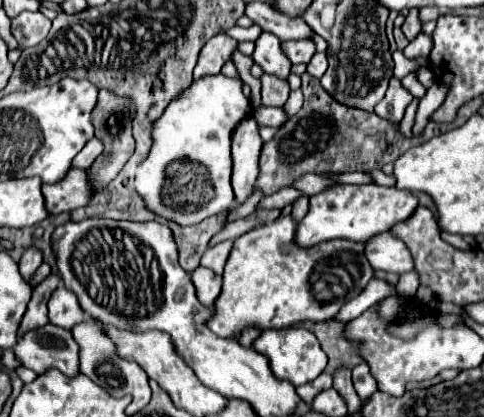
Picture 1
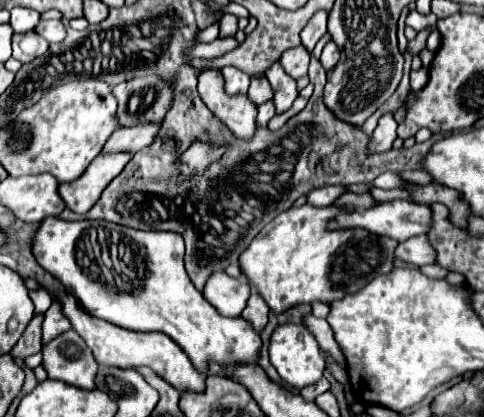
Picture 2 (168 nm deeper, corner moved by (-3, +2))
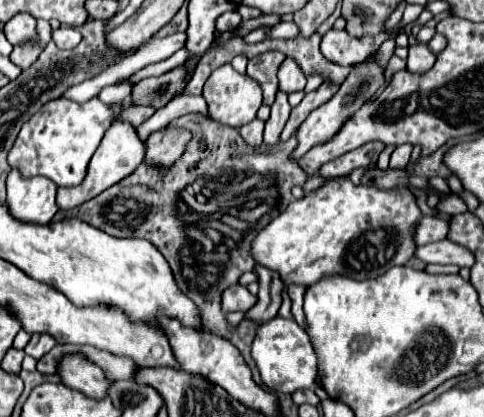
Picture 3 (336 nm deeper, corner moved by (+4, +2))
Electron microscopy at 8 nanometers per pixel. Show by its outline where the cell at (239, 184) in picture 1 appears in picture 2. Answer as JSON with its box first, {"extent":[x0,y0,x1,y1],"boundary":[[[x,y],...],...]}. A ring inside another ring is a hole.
{"extent":[198,71,256,139],"boundary":[[[202,71],[198,77],[198,93],[206,107],[210,107],[236,139],[252,139],[256,133],[256,107],[246,95],[226,95],[220,71]]]}

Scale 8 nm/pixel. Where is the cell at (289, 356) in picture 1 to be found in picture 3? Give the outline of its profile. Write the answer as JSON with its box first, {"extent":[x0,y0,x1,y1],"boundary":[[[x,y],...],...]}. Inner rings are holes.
{"extent":[251,317,317,395],"boundary":[[[275,317],[257,329],[251,357],[261,373],[261,381],[269,391],[293,395],[299,389],[313,389],[317,375],[317,357],[309,343],[309,335],[293,321]]]}

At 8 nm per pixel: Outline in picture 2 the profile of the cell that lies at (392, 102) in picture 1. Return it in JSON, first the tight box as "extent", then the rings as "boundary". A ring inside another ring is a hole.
{"extent":[370,113,398,153],"boundary":[[[386,113],[384,117],[380,117],[378,127],[372,133],[370,151],[382,153],[382,151],[392,149],[392,141],[396,139],[396,127],[398,127],[398,123],[394,119],[394,113]]]}

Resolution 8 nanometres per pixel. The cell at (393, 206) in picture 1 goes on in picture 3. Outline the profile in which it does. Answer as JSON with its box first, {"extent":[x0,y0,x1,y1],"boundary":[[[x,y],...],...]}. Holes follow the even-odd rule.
{"extent":[415,217,449,245],"boundary":[[[421,217],[417,223],[415,241],[417,245],[427,245],[445,239],[447,233],[449,233],[449,223],[443,221],[441,217]]]}

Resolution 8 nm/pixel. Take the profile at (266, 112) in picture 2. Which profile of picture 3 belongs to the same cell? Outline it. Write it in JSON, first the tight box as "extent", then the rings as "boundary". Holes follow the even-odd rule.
{"extent":[239,119,263,147],"boundary":[[[253,119],[251,123],[247,123],[245,127],[239,129],[243,141],[249,145],[249,147],[259,147],[263,143],[263,121],[259,119]]]}

